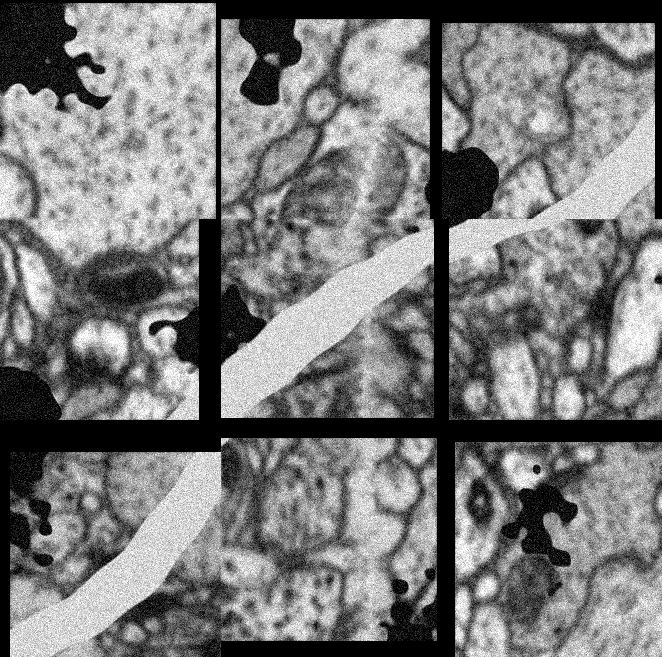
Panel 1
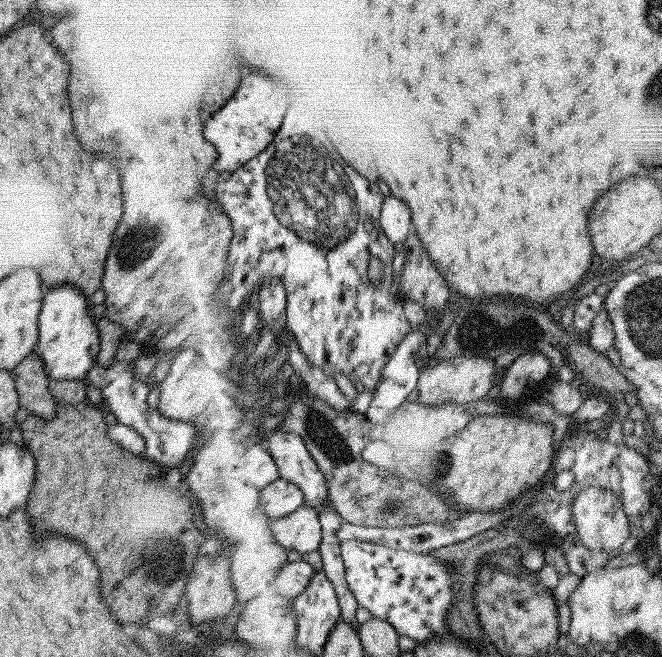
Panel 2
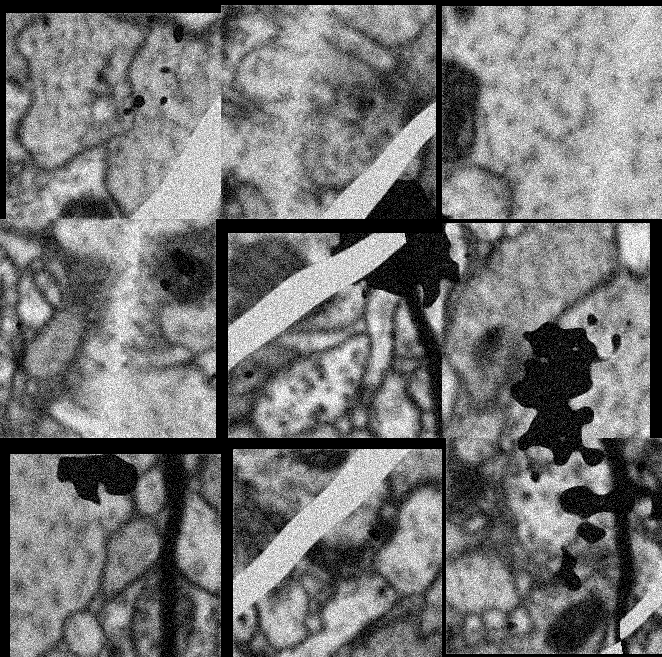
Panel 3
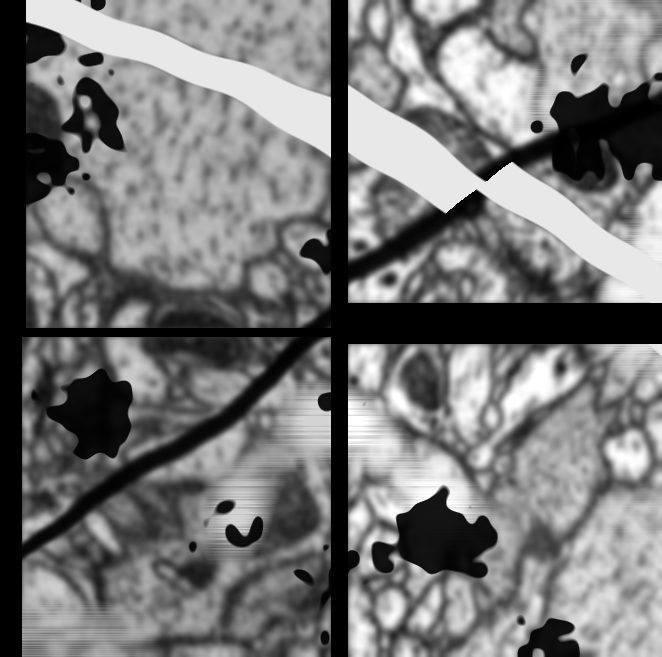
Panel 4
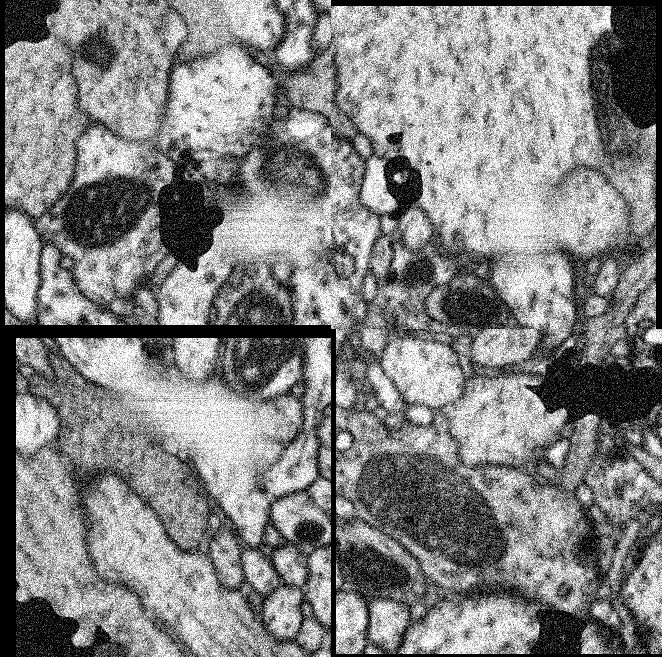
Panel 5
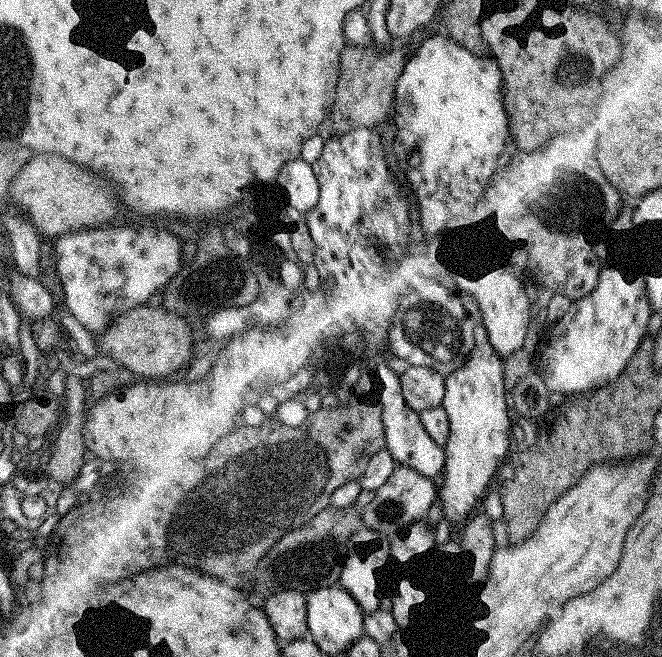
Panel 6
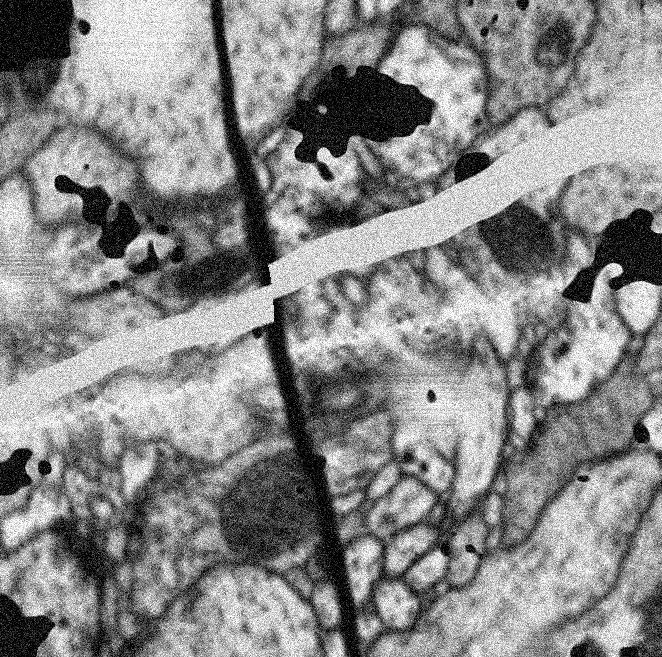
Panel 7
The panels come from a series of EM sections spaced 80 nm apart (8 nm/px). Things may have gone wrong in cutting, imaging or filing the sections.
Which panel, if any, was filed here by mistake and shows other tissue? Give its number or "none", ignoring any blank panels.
none

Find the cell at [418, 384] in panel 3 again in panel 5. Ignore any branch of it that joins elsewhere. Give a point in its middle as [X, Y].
[289, 563]

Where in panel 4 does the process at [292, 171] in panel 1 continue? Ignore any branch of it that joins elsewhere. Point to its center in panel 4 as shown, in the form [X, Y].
[377, 81]

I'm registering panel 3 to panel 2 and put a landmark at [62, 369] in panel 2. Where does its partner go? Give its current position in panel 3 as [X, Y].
[413, 590]

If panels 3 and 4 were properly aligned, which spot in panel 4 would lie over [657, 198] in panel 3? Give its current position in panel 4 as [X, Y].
[217, 257]

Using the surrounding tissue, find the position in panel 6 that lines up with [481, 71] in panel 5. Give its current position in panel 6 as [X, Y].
[170, 84]

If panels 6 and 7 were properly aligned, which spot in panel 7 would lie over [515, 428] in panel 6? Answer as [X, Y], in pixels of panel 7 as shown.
[511, 444]

